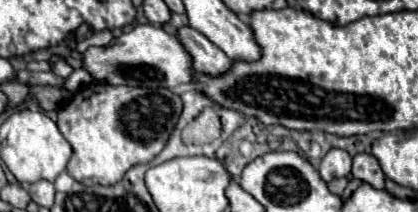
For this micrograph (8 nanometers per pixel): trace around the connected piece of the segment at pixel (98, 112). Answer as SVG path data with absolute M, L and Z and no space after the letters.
M93 82L57 112L57 126L73 148L67 172L85 186L113 186L131 166L151 162L165 148L181 110L183 100L167 88L131 88Z

